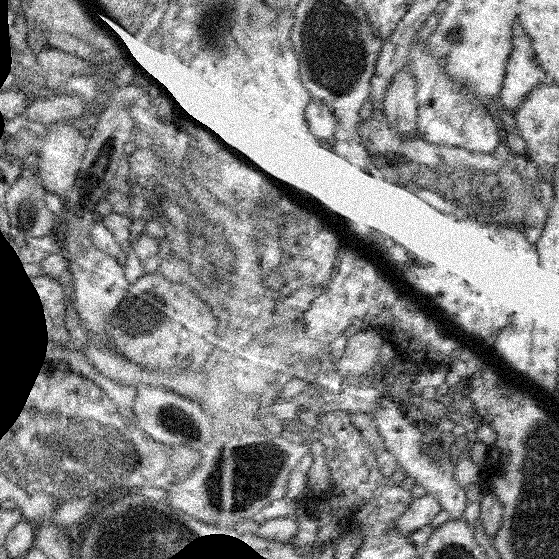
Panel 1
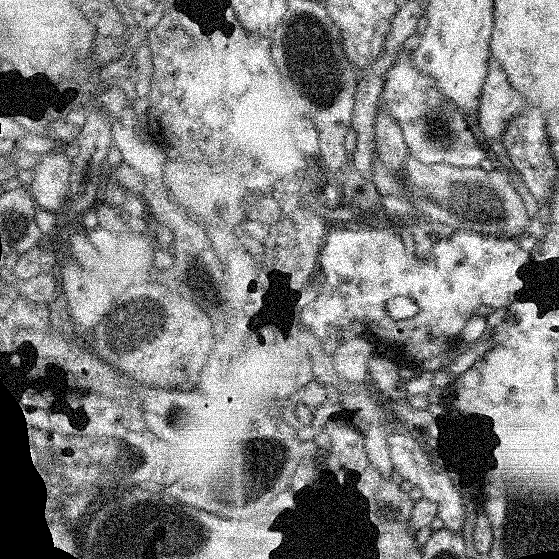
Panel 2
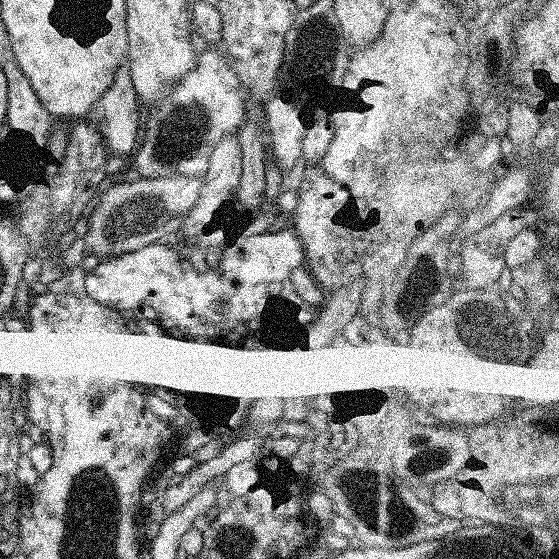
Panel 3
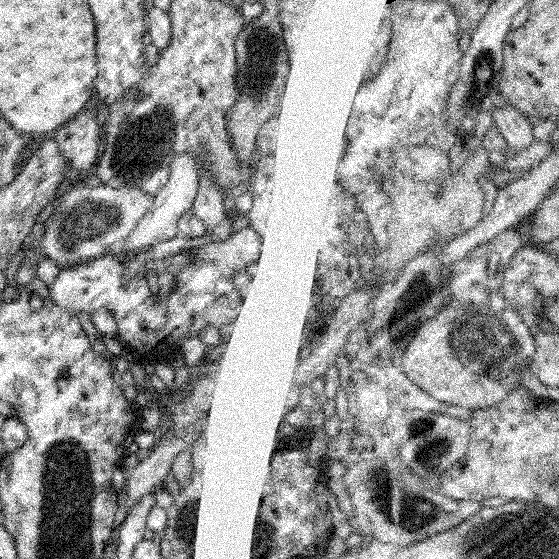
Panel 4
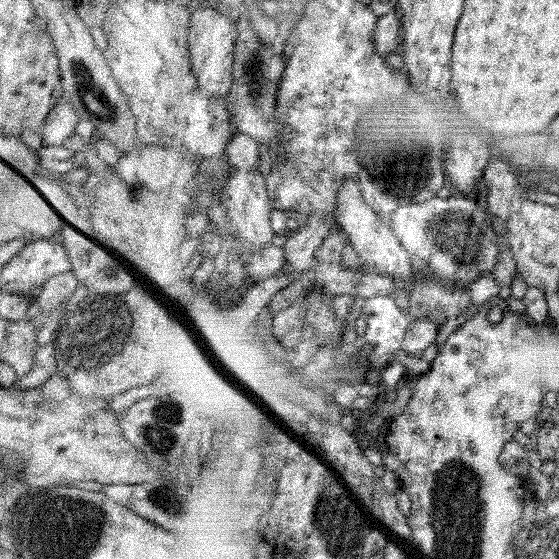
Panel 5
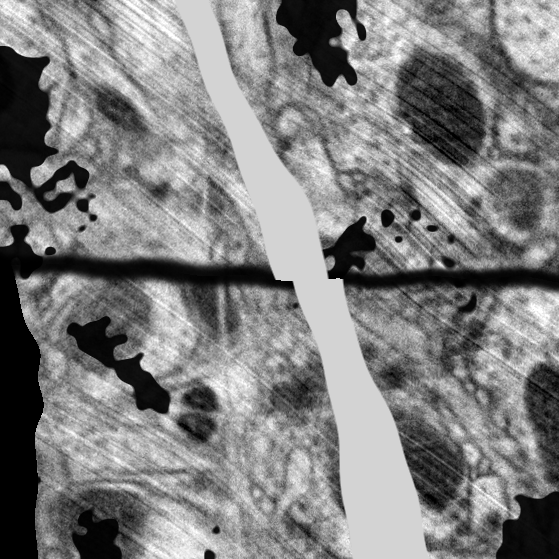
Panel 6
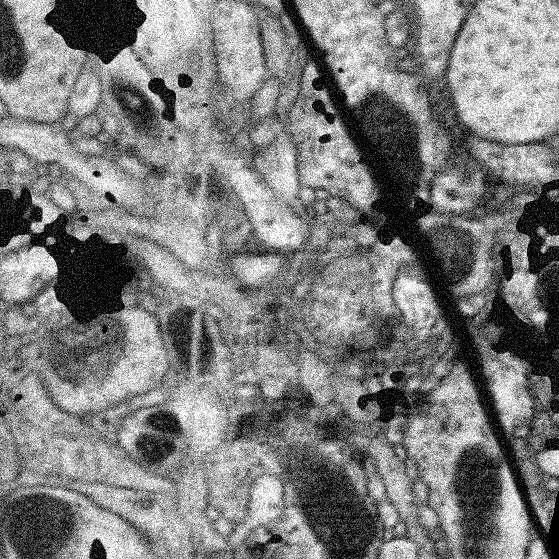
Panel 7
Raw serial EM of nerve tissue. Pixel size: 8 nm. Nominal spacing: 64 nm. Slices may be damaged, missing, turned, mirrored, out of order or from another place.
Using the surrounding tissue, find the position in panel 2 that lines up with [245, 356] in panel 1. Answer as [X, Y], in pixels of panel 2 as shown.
[246, 352]

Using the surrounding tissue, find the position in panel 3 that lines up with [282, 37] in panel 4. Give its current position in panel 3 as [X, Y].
[340, 31]

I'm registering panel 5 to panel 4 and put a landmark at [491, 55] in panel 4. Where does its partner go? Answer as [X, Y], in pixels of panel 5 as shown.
[72, 62]

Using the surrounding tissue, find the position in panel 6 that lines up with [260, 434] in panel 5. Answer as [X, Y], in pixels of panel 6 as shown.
[289, 414]

